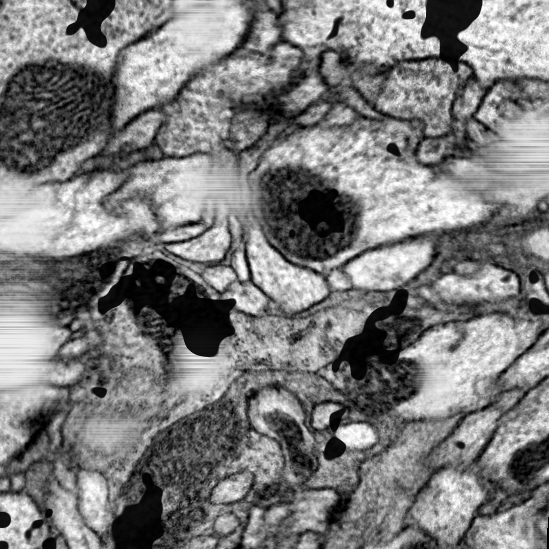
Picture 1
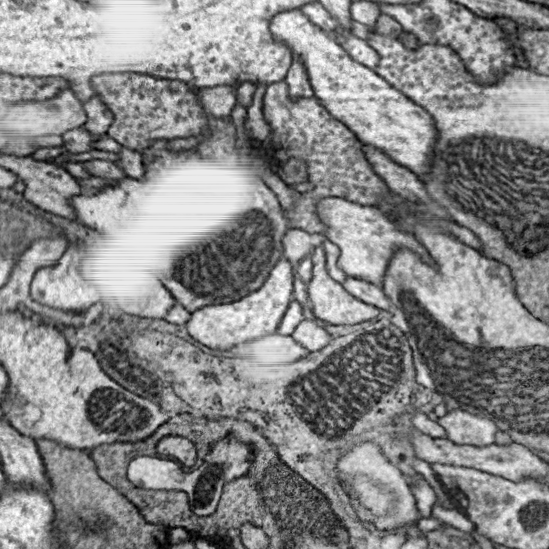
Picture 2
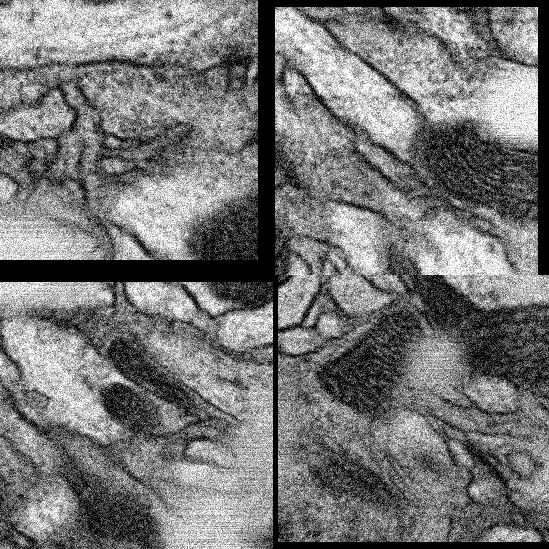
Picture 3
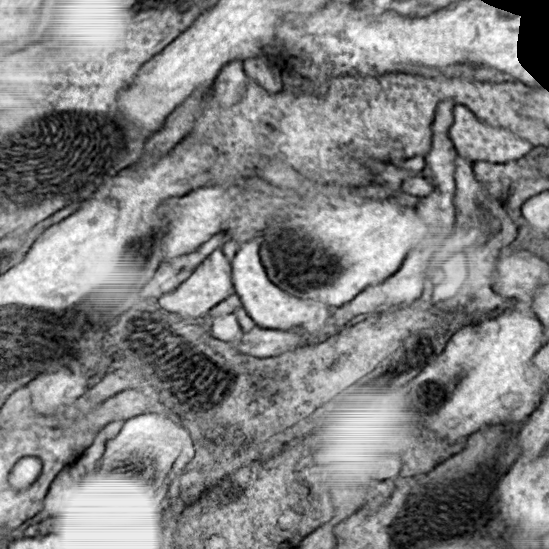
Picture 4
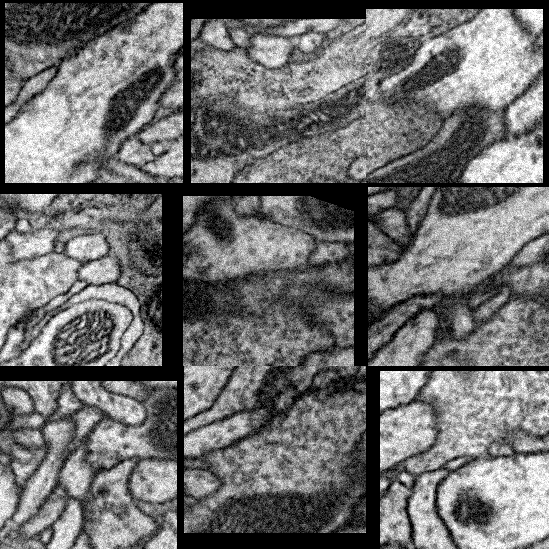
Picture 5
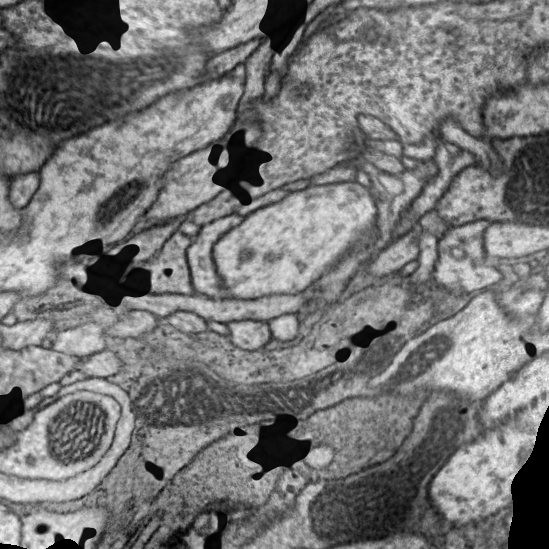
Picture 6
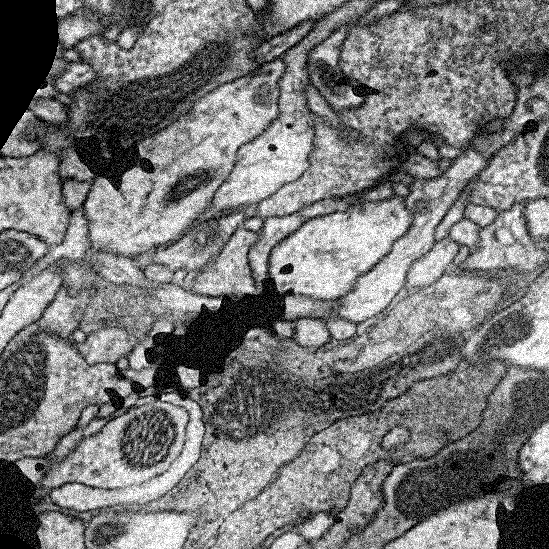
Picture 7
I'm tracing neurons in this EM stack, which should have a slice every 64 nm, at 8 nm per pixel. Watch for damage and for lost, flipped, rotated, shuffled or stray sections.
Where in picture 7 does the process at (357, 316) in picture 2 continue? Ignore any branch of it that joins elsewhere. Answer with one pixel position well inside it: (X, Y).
(231, 275)

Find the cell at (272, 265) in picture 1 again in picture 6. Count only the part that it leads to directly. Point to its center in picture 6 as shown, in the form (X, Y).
(200, 254)

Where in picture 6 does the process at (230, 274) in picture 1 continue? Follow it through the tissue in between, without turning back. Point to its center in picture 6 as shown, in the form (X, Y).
(185, 322)

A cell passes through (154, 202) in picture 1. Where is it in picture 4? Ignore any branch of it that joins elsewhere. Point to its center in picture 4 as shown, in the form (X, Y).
(194, 218)

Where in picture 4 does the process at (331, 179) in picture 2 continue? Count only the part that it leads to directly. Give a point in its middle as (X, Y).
(318, 135)

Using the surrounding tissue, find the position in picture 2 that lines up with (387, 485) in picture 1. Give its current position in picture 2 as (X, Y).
(114, 524)

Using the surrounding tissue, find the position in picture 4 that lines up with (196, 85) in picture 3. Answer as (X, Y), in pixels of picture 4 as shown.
(325, 99)

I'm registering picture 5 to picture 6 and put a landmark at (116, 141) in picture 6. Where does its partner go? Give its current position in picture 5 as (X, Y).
(138, 31)

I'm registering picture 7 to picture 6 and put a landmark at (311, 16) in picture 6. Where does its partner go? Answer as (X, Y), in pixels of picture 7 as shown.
(358, 16)

